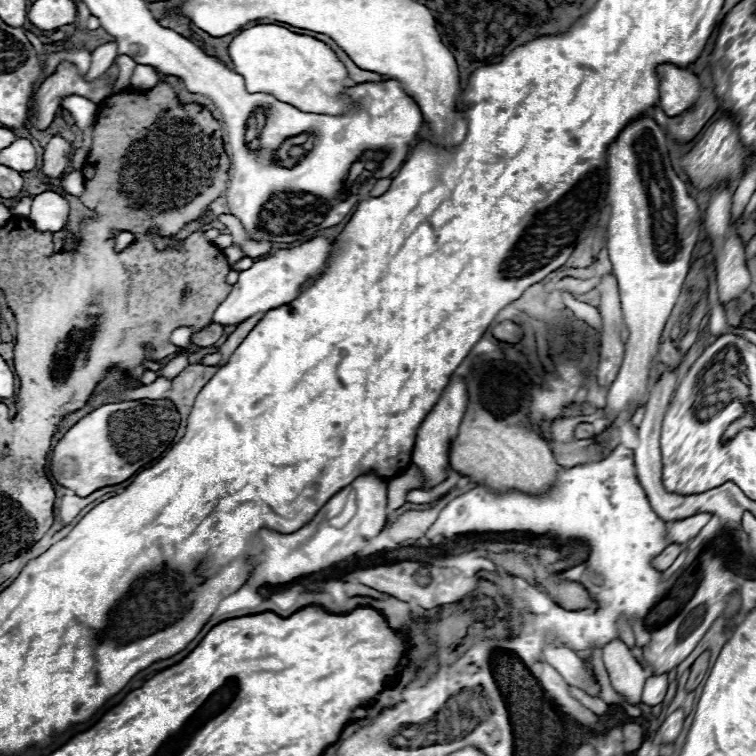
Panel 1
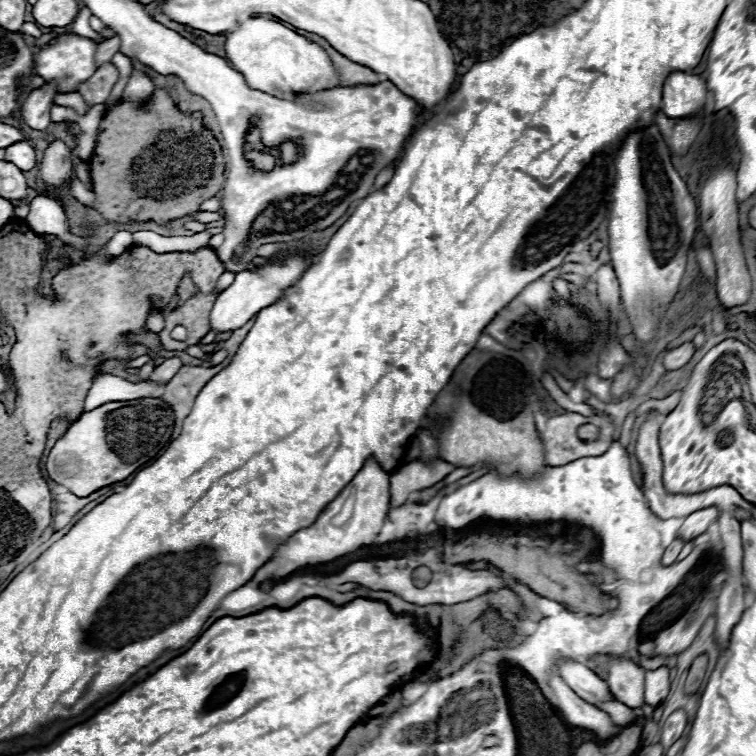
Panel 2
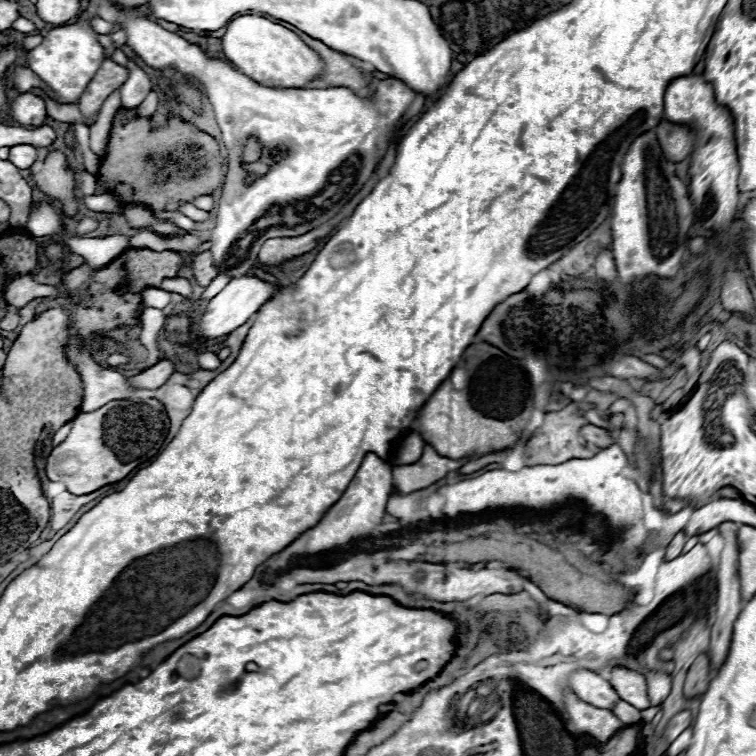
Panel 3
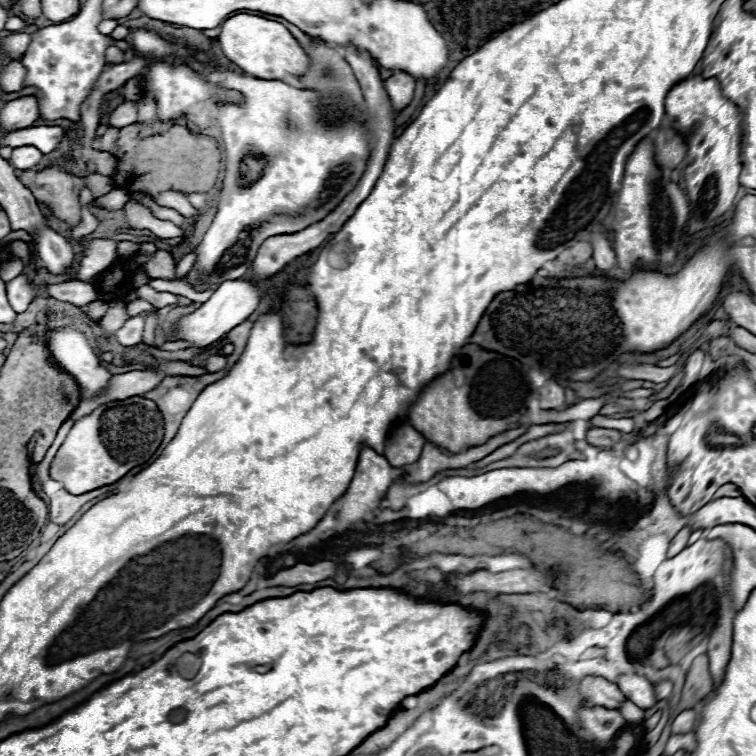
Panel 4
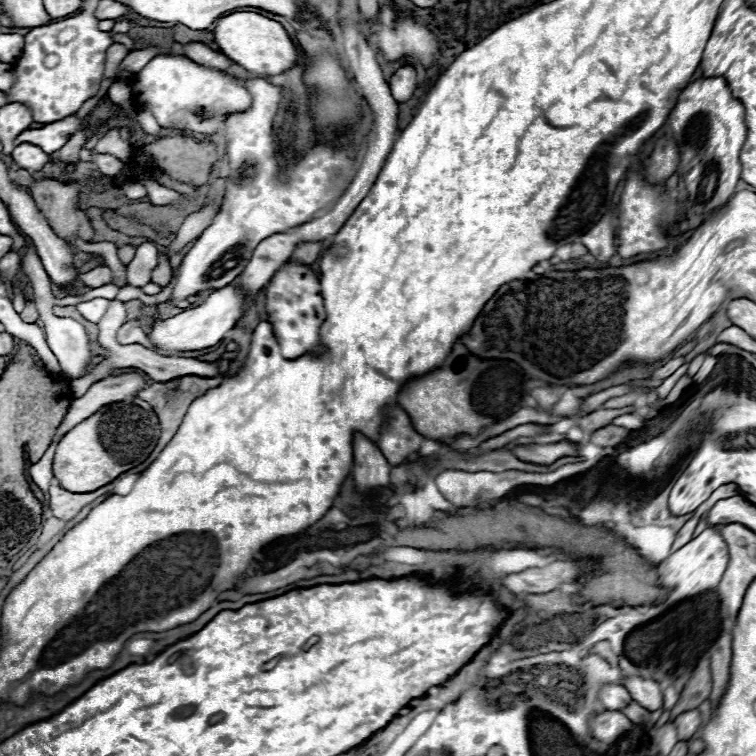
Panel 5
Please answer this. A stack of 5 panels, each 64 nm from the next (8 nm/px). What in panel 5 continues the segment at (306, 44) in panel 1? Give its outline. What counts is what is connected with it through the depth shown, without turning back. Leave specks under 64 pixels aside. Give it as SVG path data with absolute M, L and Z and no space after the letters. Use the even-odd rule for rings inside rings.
M232 12L218 18L214 26L214 42L218 44L220 52L258 76L276 76L298 64L298 50L282 24L276 20L270 20L258 12Z

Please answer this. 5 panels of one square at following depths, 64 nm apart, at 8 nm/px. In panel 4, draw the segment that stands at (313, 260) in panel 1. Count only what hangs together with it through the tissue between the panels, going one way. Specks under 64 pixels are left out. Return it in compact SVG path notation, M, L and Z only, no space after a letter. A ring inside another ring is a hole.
M228 280L222 282L214 294L192 314L180 316L168 330L168 342L186 342L190 348L204 348L224 338L234 326L244 322L258 306L262 298L262 290L250 280Z

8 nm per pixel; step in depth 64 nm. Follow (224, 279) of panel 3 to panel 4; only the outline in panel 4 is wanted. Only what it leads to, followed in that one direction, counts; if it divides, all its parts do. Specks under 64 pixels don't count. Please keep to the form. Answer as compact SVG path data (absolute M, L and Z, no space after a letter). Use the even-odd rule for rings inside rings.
M175 278L174 280L151 280L148 285L156 291L170 292L175 295L184 296L192 302L204 303L218 288L217 285L211 286L205 291L195 291L192 287L186 284L183 278Z

